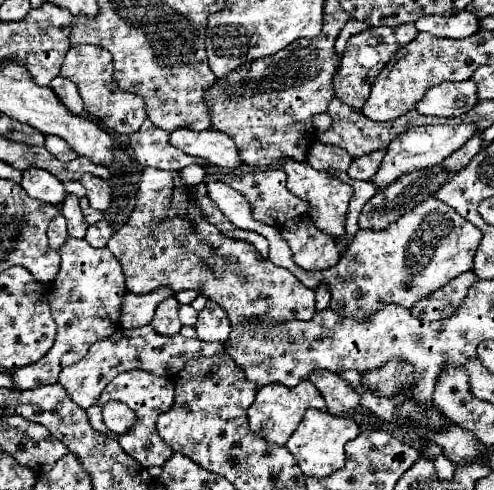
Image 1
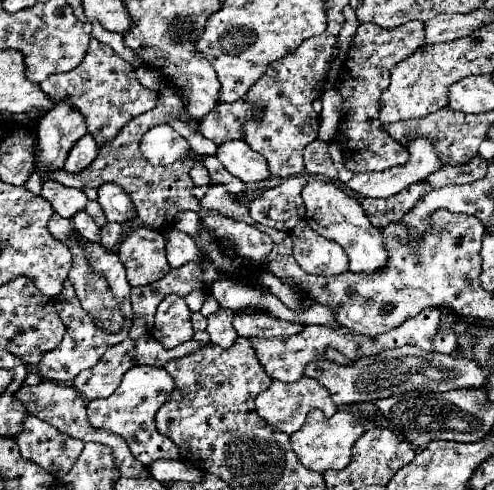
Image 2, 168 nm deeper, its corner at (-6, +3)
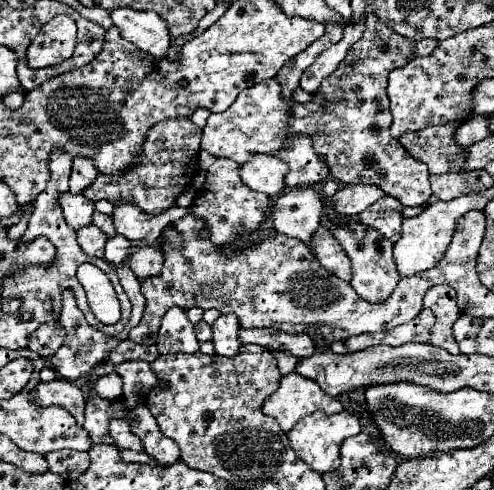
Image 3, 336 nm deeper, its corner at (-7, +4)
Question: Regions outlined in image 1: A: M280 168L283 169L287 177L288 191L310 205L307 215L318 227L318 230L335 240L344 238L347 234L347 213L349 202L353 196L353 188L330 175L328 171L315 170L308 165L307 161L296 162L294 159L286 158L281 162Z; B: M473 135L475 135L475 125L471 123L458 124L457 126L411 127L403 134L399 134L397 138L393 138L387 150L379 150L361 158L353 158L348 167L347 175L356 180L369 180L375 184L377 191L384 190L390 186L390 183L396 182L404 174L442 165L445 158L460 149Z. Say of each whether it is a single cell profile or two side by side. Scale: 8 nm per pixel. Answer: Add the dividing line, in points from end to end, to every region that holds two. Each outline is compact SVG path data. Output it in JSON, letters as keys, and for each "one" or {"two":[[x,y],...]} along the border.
{"A":"one","B":{"two":[[387,150],[375,173],[369,180]]}}

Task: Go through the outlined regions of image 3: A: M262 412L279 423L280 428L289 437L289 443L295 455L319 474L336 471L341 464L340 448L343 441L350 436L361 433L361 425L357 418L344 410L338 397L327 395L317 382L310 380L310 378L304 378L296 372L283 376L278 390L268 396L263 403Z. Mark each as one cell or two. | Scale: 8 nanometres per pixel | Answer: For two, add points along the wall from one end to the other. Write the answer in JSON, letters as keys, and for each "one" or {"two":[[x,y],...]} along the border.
{"A":{"two":[[343,410],[330,414],[321,410],[315,410],[305,415],[285,432]]}}

